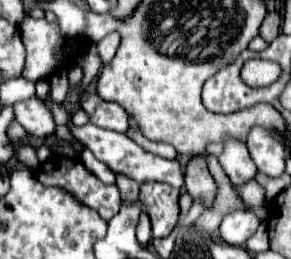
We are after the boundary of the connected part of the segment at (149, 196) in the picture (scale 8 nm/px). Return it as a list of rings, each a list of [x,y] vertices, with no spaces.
[[[143,182],[139,200],[151,218],[153,238],[165,238],[177,224],[179,190],[163,182]]]

